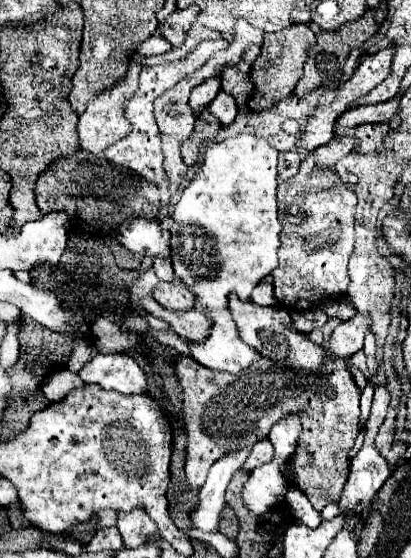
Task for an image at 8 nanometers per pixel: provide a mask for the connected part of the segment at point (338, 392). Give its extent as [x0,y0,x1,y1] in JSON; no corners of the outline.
[174,354,360,512]

